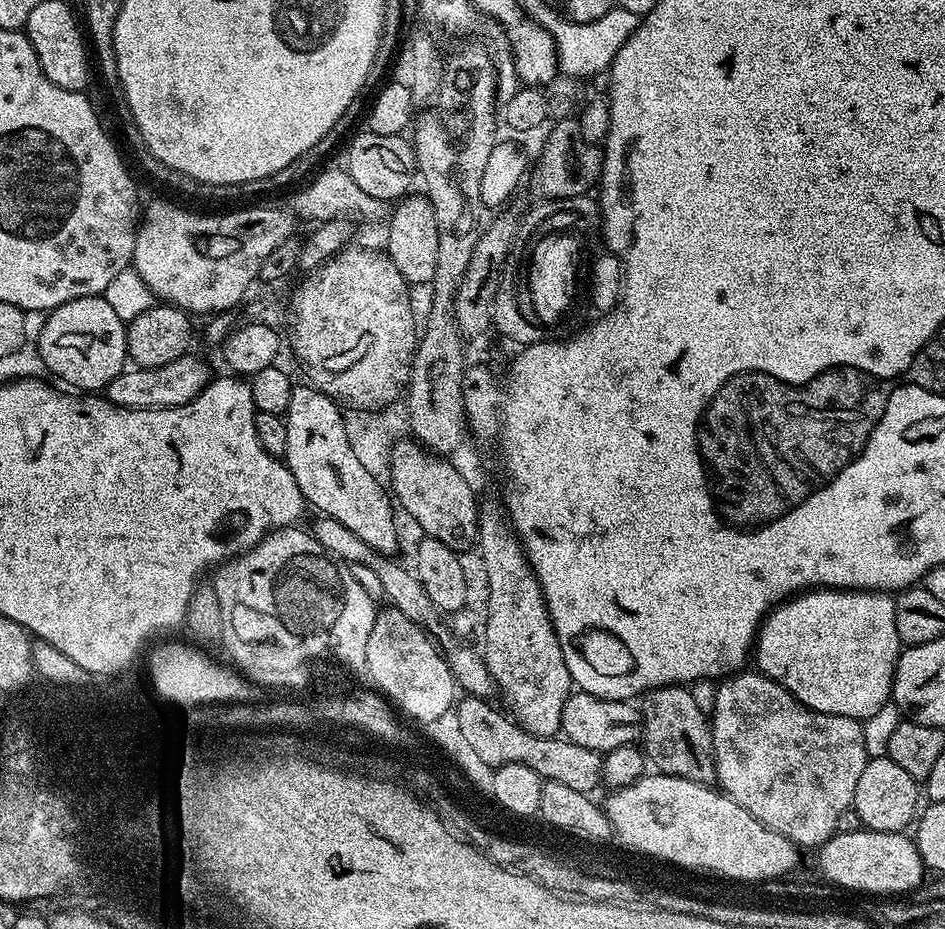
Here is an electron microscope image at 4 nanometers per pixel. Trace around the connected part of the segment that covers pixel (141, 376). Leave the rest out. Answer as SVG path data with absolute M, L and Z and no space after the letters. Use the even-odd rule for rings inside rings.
M192 355L179 356L174 362L166 362L166 366L157 368L129 367L108 383L106 399L114 406L122 406L130 410L173 408L189 404L214 376L214 372L211 372L198 357Z

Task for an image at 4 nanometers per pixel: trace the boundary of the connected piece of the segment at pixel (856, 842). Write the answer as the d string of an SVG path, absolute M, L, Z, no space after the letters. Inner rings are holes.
M867 830L837 832L825 844L820 845L818 855L820 857L817 858L816 864L824 875L823 879L840 888L851 889L857 894L879 894L881 897L888 898L893 894L904 894L900 892L915 893L926 880L924 859L916 848L915 839L904 832L869 832Z

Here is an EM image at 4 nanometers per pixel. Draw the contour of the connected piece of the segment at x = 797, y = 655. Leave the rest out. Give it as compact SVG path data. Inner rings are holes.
M838 588L805 590L776 605L765 615L764 623L756 634L755 667L782 685L807 708L863 722L891 699L892 675L896 672L896 662L902 651L898 626L894 626L895 609L895 599L886 592Z

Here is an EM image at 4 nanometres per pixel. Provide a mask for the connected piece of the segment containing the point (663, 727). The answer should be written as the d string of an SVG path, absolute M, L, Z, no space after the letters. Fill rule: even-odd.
M685 685L652 689L643 697L640 709L642 750L657 773L705 785L717 781L711 723L707 713L699 709L691 689Z

